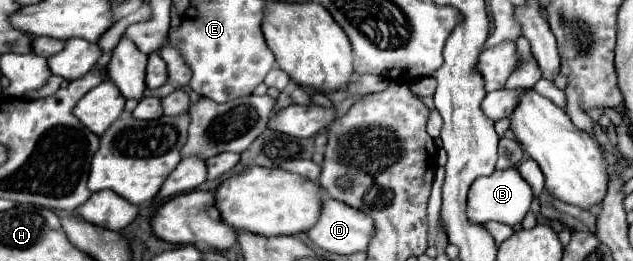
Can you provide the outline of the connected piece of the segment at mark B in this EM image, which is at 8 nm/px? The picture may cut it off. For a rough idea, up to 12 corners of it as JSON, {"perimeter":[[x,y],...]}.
{"perimeter":[[515,168],[477,178],[467,218],[519,224],[533,200]]}

